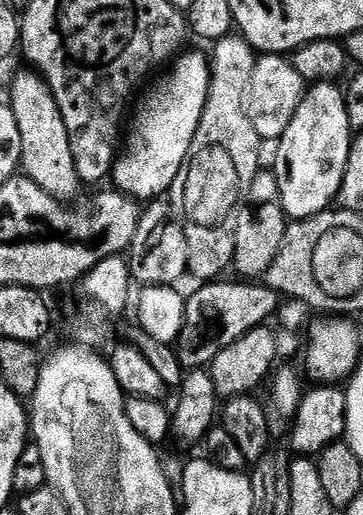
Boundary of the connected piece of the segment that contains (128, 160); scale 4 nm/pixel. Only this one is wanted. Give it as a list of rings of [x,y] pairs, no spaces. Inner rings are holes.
[[[189,50],[170,63],[169,69],[163,72],[168,74],[158,75],[159,83],[144,96],[131,122],[131,131],[128,134],[126,131],[125,149],[115,159],[113,179],[119,185],[116,187],[136,200],[159,200],[172,189],[189,144],[193,144],[197,124],[201,124],[201,112],[205,112],[205,100],[209,96],[211,63],[206,53]]]

